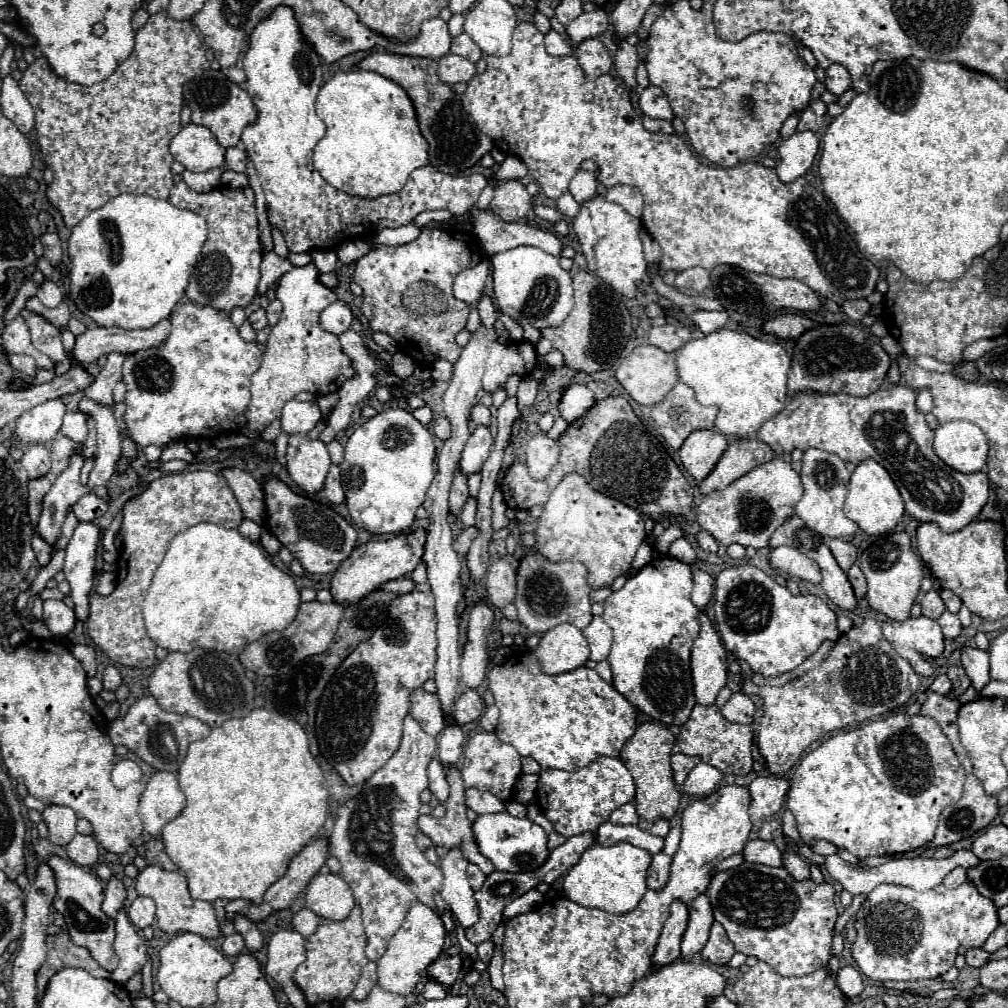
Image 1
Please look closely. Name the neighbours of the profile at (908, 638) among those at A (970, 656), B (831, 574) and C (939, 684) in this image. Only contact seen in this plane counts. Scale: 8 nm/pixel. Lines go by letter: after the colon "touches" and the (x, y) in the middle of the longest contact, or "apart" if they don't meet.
A: apart
B: apart
C: apart

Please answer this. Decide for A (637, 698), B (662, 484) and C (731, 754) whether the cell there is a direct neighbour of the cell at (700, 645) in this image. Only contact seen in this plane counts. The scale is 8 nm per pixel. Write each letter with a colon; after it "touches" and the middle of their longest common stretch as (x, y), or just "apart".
A: touches (689, 657)
B: apart
C: touches (705, 705)

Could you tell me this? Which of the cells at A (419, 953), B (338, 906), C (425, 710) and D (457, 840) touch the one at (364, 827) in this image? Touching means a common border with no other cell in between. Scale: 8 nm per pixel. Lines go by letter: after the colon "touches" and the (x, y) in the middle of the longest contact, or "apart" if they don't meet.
A: touches (402, 922)
B: touches (349, 886)
C: touches (421, 727)
D: touches (417, 824)

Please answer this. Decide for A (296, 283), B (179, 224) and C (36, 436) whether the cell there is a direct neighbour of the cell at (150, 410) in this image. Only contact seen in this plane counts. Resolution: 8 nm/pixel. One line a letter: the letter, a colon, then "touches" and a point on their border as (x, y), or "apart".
A: touches (249, 389)
B: touches (173, 308)
C: apart

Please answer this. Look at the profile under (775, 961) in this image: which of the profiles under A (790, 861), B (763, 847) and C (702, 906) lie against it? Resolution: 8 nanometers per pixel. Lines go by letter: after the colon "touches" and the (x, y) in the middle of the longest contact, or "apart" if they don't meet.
A: touches (792, 876)
B: touches (762, 864)
C: touches (711, 906)

